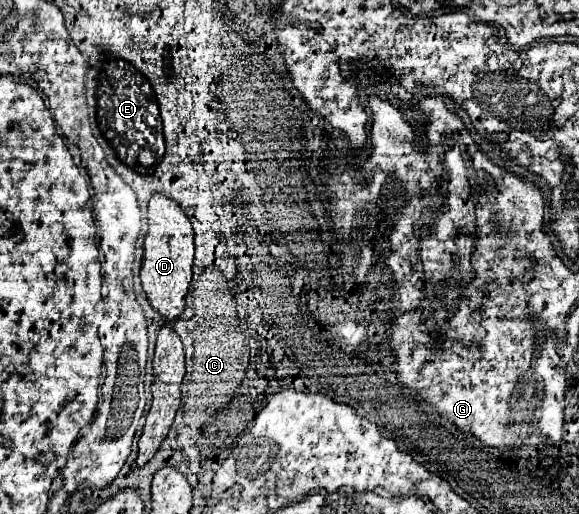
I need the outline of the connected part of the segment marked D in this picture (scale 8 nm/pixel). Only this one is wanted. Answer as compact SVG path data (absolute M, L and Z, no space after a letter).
M154 192L148 202L148 234L144 238L144 260L140 278L150 304L160 312L162 320L174 320L184 310L184 296L192 280L194 230L184 208L164 192Z

